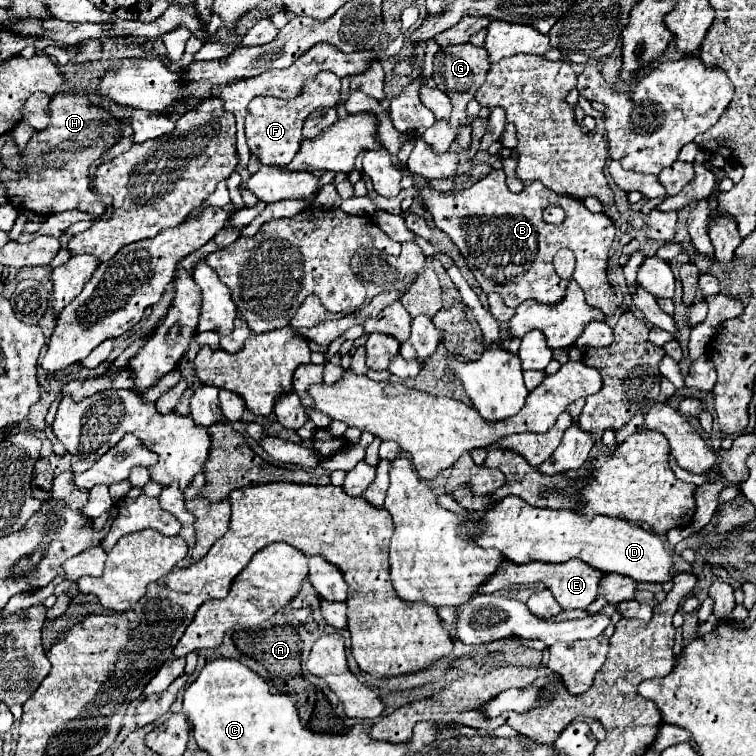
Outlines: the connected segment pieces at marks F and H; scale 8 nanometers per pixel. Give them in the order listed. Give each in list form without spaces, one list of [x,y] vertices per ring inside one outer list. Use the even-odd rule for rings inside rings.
[[[320,72],[312,82],[308,82],[302,94],[294,100],[280,100],[258,96],[248,106],[246,118],[246,140],[250,154],[254,154],[266,166],[286,166],[298,152],[304,136],[302,126],[304,120],[316,108],[336,108],[340,104],[340,78],[332,76],[330,72]]]
[[[84,88],[58,92],[50,102],[50,126],[42,132],[36,132],[28,142],[26,152],[20,154],[24,170],[28,174],[22,180],[6,182],[6,194],[10,202],[16,208],[28,208],[44,216],[72,208],[90,212],[92,216],[102,216],[106,212],[106,206],[96,194],[92,194],[88,186],[88,168],[122,138],[122,130],[113,115],[86,100]]]

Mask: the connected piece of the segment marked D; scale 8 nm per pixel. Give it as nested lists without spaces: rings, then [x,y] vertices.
[[[508,496],[490,510],[482,514],[480,520],[480,534],[476,542],[482,548],[496,548],[500,550],[510,562],[526,564],[526,562],[550,562],[560,564],[572,558],[580,558],[602,572],[616,572],[622,576],[630,576],[636,582],[658,582],[664,584],[672,580],[680,572],[692,572],[692,564],[688,564],[680,552],[684,548],[692,548],[694,539],[702,542],[700,532],[692,538],[682,540],[676,550],[666,550],[662,538],[658,534],[646,532],[642,526],[620,520],[620,518],[606,518],[596,516],[594,520],[584,520],[584,516],[576,514],[574,510],[542,510],[526,504],[518,496]]]

